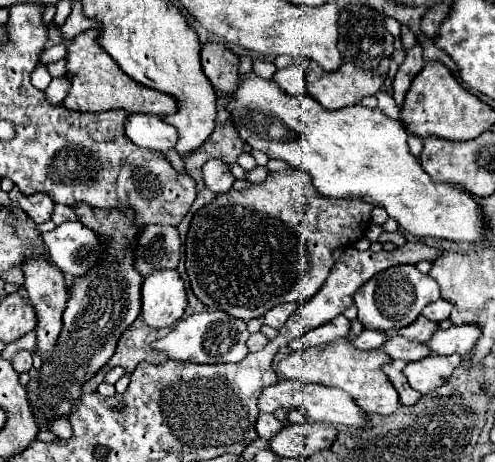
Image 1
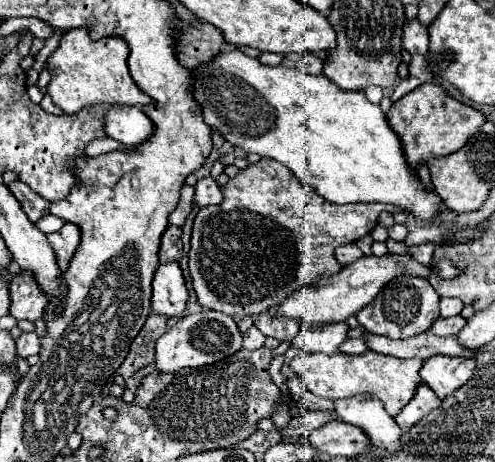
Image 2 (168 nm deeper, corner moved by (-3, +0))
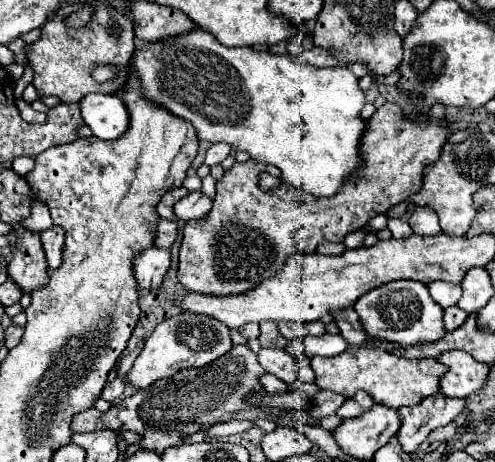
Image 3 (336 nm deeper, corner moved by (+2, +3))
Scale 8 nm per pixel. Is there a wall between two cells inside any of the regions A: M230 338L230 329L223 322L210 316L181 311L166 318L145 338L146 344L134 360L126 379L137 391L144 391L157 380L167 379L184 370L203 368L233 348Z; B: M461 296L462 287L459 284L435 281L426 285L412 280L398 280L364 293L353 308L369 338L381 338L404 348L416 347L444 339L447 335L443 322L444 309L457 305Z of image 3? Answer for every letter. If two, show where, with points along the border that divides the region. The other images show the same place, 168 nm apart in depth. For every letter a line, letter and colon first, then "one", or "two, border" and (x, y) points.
A: one
B: two, border (427, 285), (429, 295), (443, 309)

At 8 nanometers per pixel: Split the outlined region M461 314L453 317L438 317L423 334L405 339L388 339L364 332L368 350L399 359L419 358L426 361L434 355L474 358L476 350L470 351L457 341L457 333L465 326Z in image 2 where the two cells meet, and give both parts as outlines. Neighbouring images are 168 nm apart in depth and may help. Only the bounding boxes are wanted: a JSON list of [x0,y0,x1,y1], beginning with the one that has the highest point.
[[428,314,466,336],[364,331,476,361]]

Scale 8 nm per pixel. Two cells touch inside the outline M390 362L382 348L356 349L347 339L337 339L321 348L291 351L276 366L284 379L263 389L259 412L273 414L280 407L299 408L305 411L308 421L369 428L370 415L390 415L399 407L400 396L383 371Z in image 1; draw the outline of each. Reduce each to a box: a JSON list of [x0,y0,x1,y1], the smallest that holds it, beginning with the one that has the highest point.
[[276,339,400,416],[259,378,369,428]]

